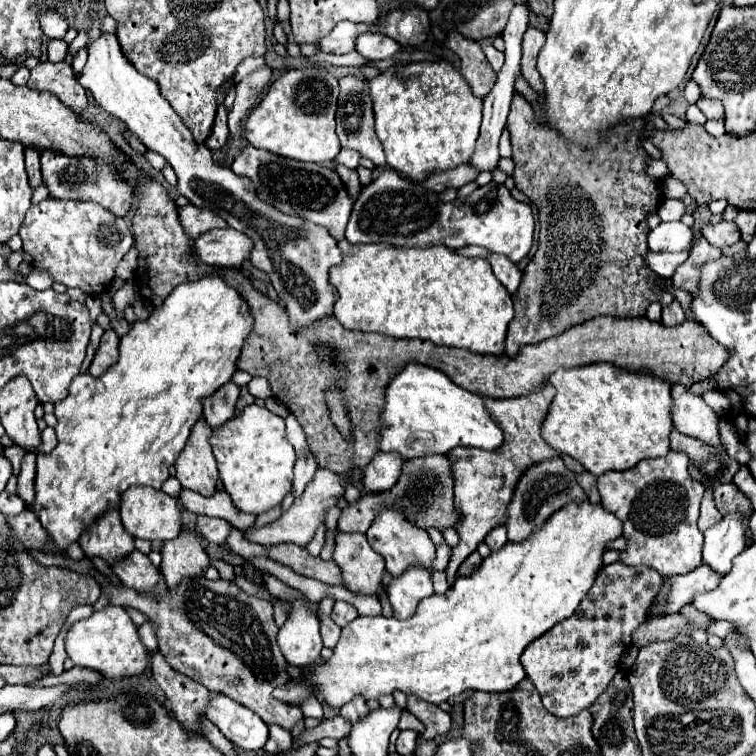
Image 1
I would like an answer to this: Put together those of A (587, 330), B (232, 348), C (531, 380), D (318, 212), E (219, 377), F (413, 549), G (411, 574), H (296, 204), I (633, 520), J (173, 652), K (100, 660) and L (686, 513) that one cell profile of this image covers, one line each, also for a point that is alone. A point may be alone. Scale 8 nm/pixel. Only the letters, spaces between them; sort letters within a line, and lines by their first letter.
A C
B E
D H
F
G
I L
J
K

